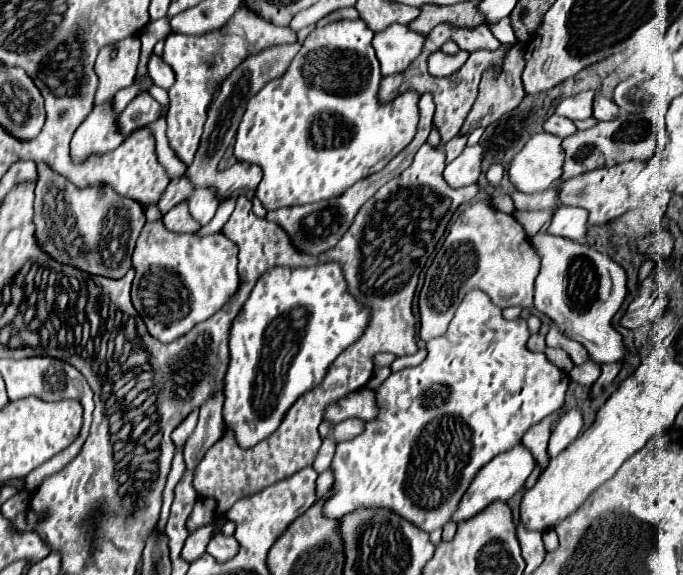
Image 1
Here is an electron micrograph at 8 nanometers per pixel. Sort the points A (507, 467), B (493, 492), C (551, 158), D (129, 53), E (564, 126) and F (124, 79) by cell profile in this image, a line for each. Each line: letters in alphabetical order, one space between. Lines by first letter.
A B
C
D F
E

